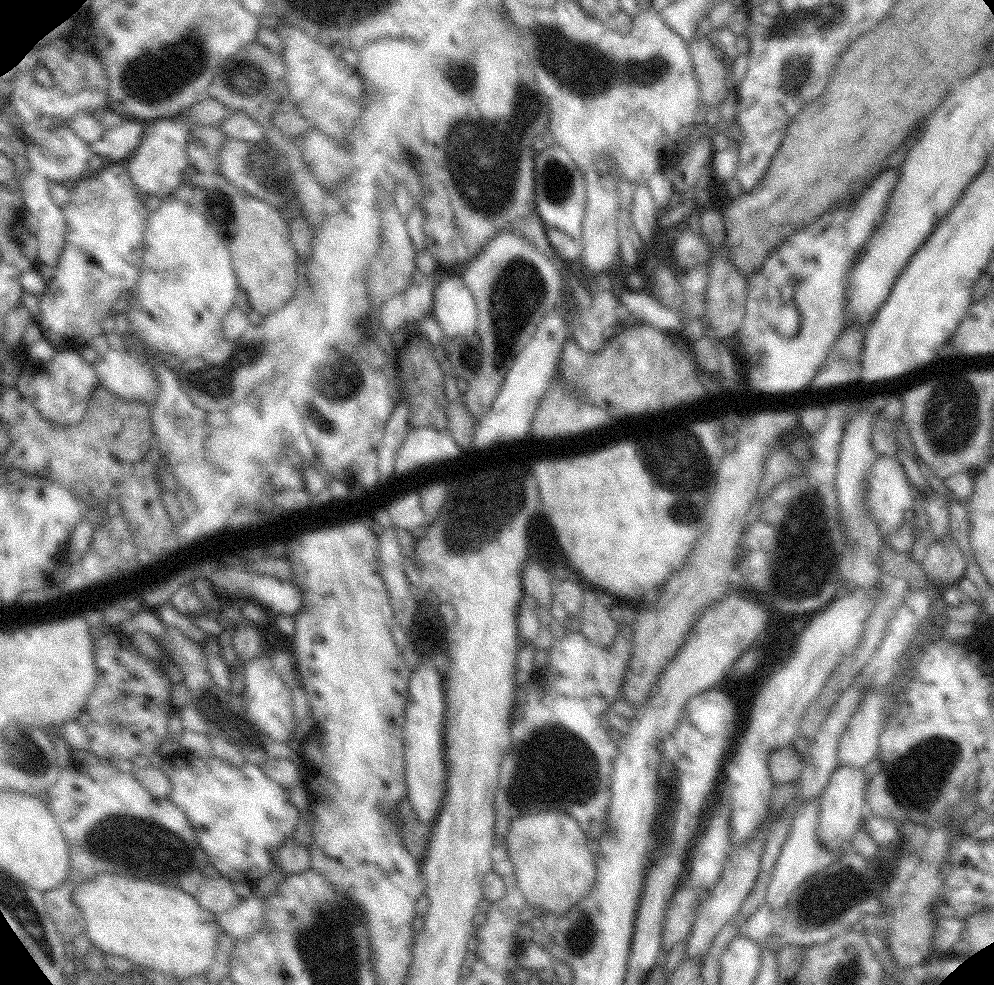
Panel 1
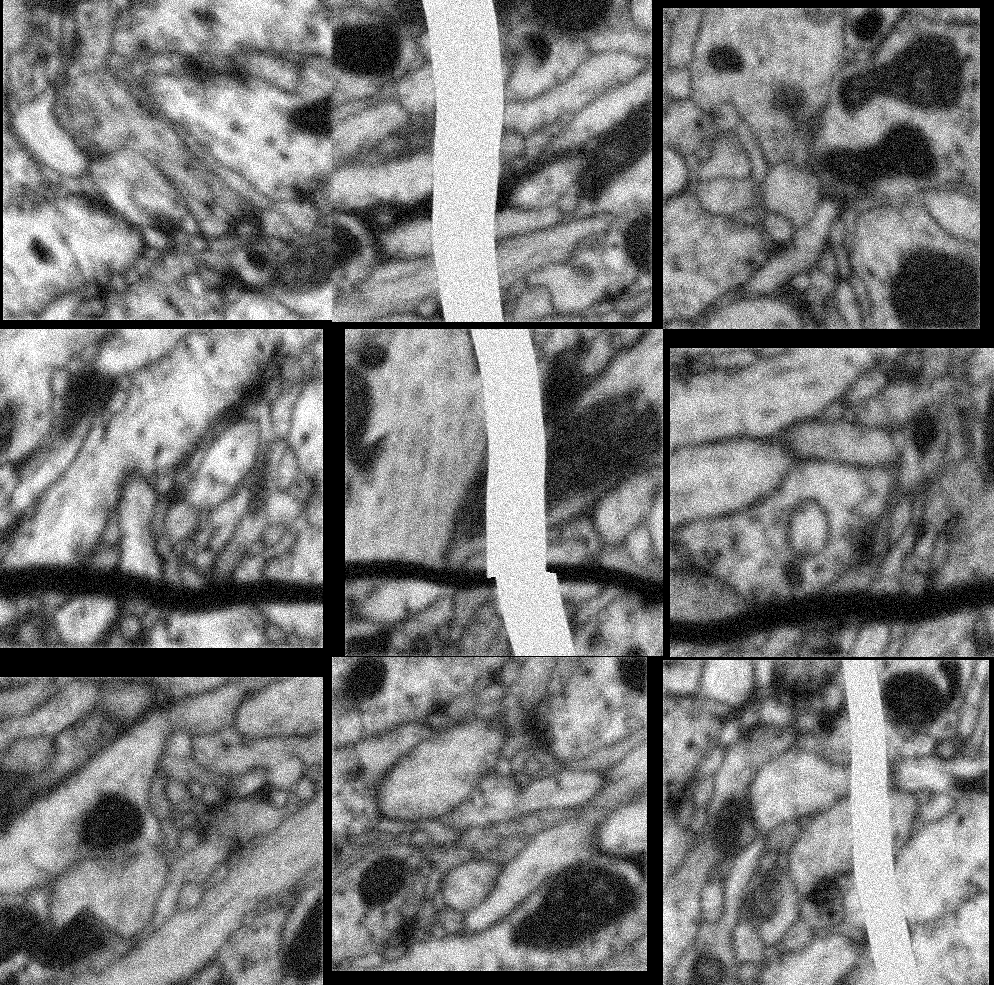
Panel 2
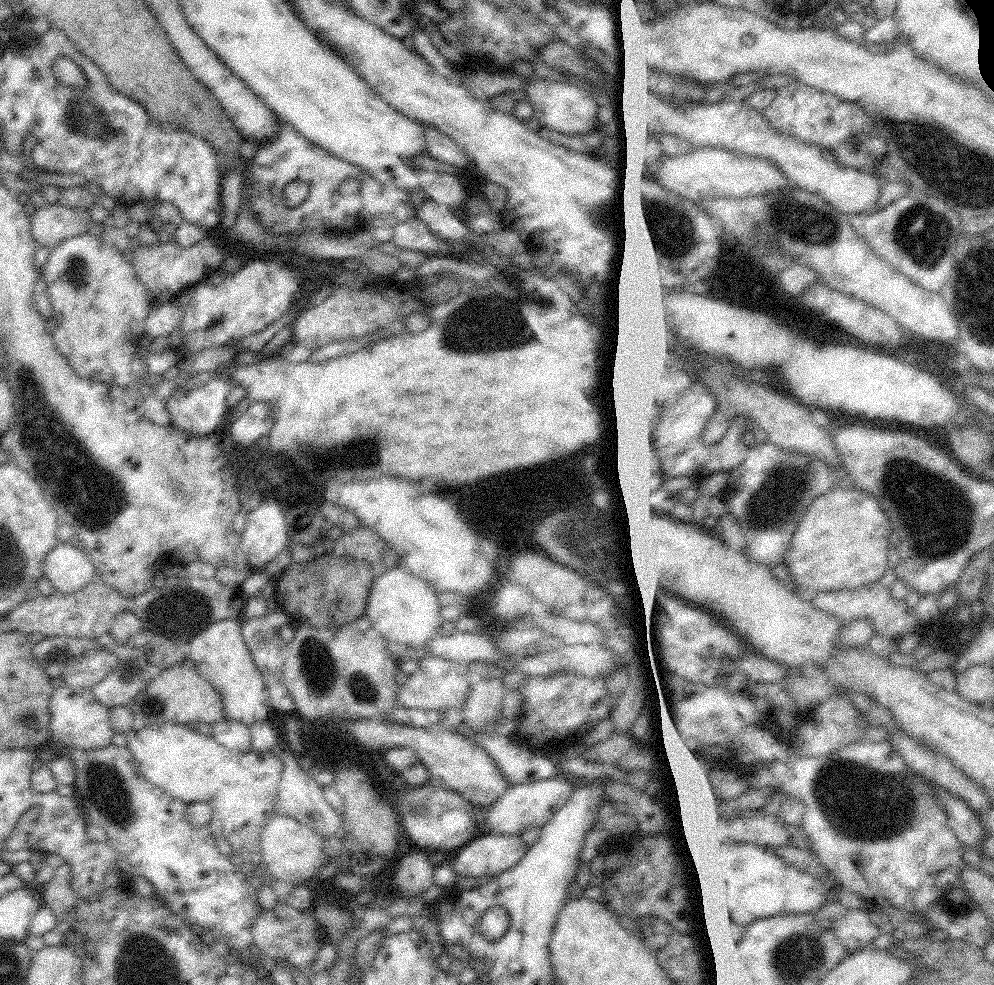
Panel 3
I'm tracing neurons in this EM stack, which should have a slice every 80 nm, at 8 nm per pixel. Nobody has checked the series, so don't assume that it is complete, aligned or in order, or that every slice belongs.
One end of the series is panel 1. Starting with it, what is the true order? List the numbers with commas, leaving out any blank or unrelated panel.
1, 2, 3

